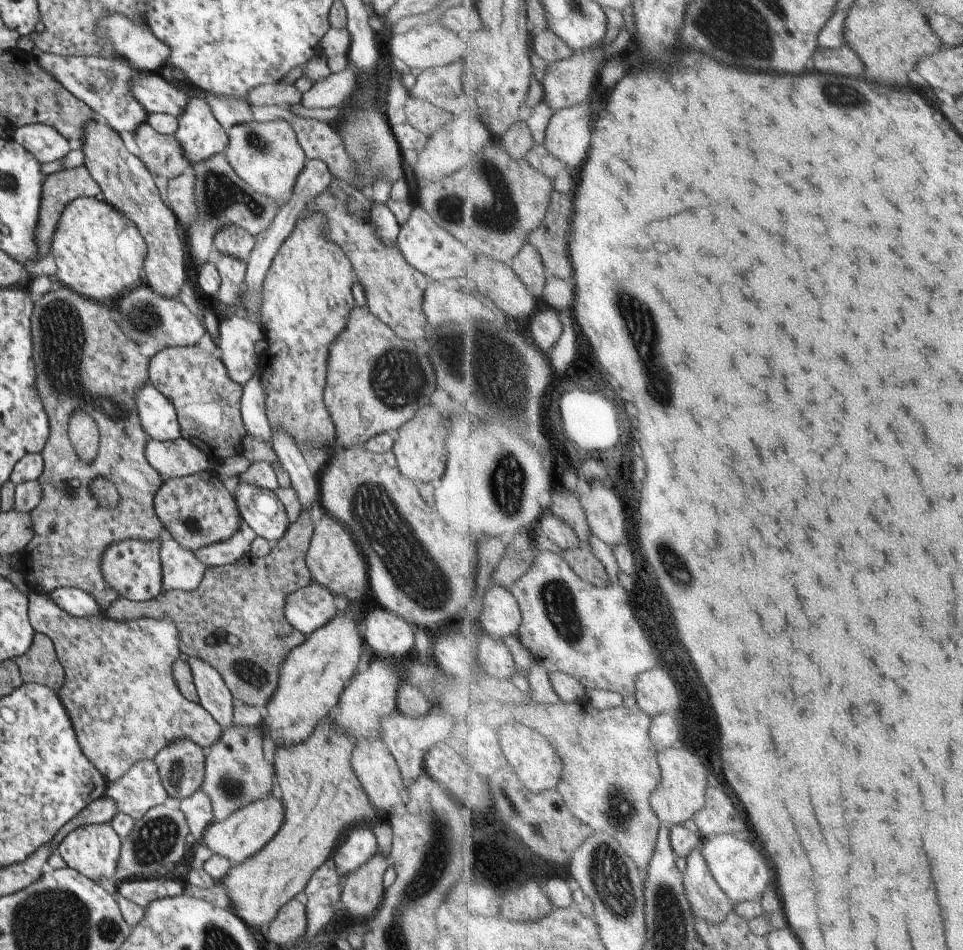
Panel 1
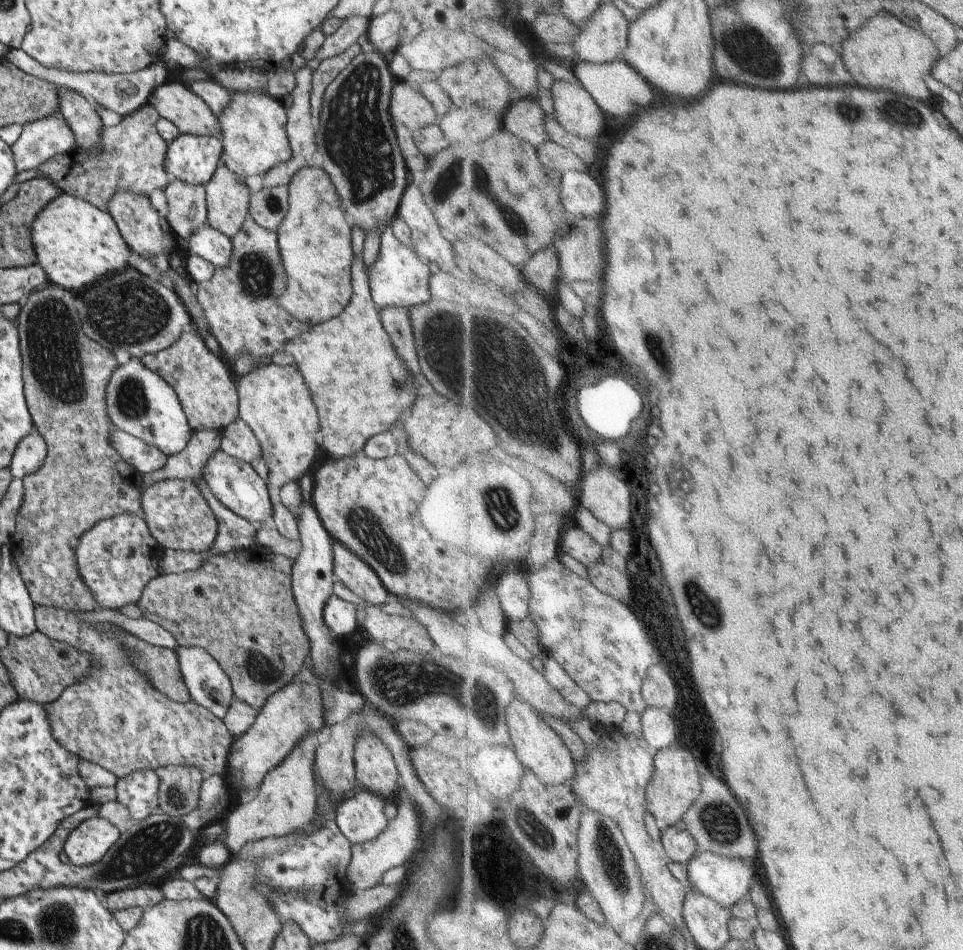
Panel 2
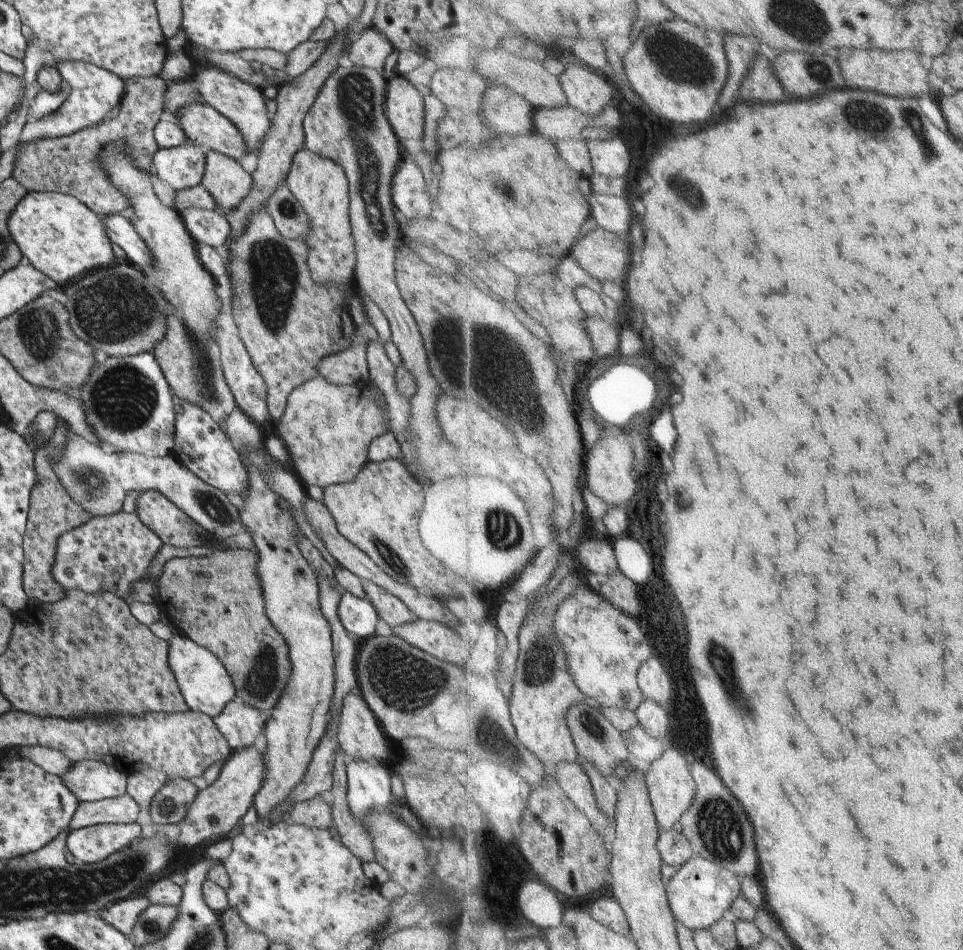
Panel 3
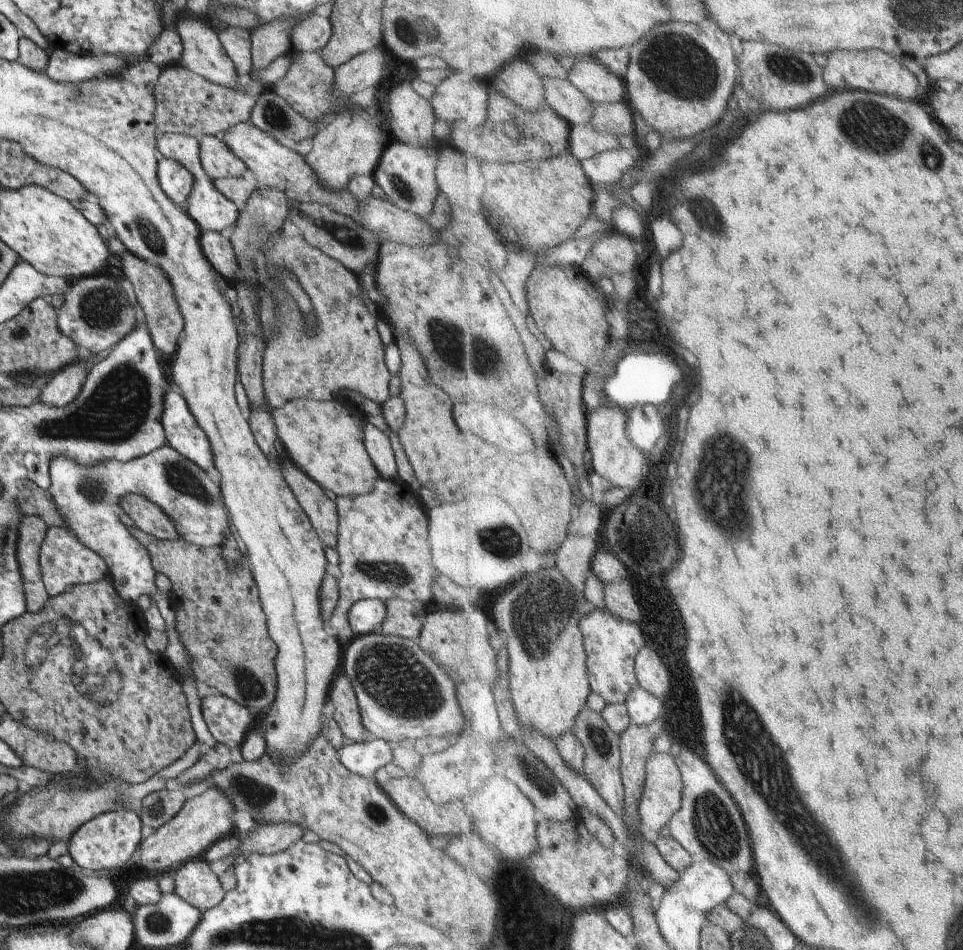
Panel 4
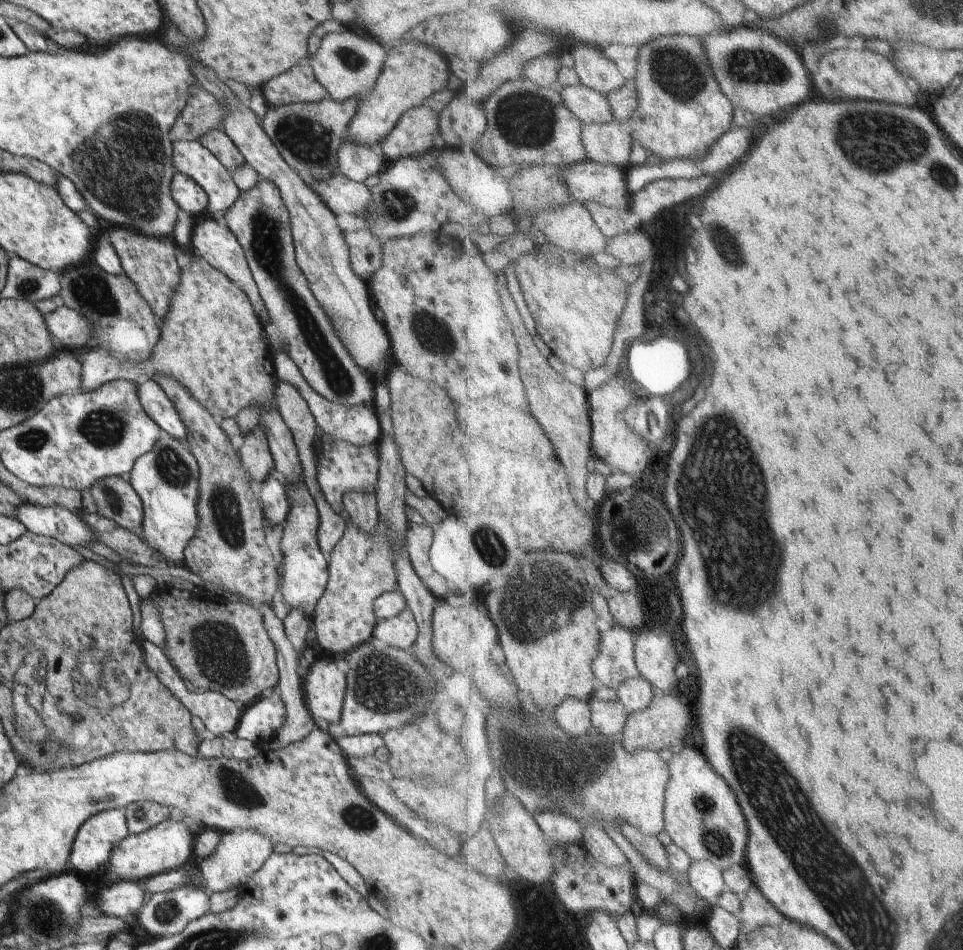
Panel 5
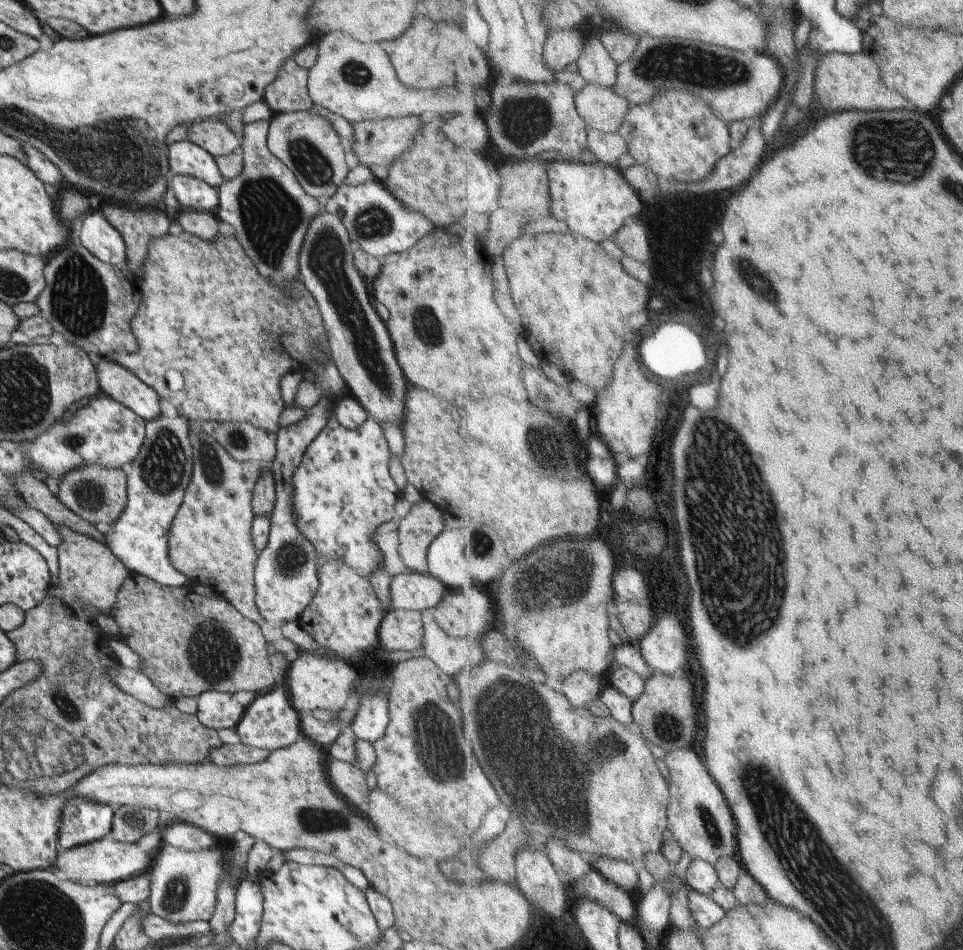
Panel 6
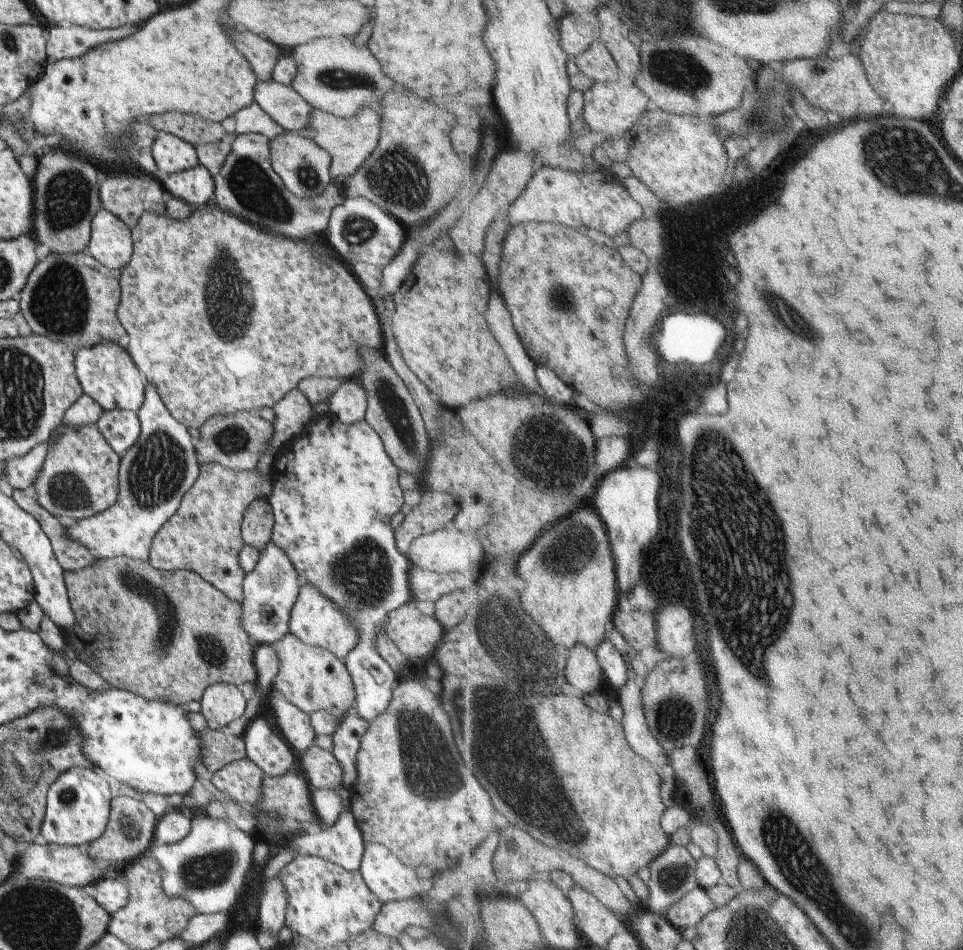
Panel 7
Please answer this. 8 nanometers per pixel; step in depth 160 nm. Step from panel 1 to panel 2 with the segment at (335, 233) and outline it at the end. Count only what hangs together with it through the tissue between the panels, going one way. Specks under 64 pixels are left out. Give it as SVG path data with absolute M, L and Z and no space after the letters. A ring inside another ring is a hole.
M379 308L379 318L389 337L391 346L406 366L407 372L414 378L416 374L421 373L421 370L410 320L408 319L408 308Z

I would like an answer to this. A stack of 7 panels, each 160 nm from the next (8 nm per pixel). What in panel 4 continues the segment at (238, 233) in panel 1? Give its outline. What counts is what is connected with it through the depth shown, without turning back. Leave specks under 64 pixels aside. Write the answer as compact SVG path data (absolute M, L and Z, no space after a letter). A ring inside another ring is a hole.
M201 135L197 139L200 165L211 180L249 175L243 161L233 154L221 138Z

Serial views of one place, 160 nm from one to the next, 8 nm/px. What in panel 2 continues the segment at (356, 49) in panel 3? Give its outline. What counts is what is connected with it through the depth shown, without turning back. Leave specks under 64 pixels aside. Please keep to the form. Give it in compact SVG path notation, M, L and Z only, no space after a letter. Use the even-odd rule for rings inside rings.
M386 7L382 18L371 17L368 22L364 40L368 42L368 48L379 53L381 56L387 52L395 52L397 46L397 30L400 27L401 17L393 14L391 8Z

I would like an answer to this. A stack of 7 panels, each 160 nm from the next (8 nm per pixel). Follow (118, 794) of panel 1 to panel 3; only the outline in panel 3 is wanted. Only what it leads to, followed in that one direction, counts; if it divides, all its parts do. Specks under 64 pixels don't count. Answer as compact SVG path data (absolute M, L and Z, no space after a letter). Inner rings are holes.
M143 769L126 775L126 792L138 805L140 810L147 810L153 795L168 781L168 776L162 772Z

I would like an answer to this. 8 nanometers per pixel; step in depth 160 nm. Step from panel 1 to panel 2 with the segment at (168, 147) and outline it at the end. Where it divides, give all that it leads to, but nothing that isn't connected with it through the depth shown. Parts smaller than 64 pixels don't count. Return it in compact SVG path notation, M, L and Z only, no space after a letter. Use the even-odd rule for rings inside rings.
M149 101L131 114L121 117L118 123L102 128L98 136L99 152L86 153L74 145L65 152L54 154L48 161L39 163L36 166L38 176L54 183L63 193L86 200L102 211L107 211L107 203L117 190L148 197L153 190L162 190L174 179L162 167L167 143L154 127L159 117Z

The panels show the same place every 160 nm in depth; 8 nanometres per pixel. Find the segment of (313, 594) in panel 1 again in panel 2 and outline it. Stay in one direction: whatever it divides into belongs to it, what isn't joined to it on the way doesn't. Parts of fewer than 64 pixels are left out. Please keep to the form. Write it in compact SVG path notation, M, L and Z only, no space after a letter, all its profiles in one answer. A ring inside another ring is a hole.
M331 595L322 610L322 619L334 637L349 636L360 621L361 612L353 603Z

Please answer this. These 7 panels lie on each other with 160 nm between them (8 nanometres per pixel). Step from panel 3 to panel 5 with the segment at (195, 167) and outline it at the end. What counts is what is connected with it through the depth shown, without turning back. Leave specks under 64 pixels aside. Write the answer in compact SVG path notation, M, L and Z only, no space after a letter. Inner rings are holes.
M177 170L170 180L170 195L178 208L190 215L205 209L208 201L201 186Z

